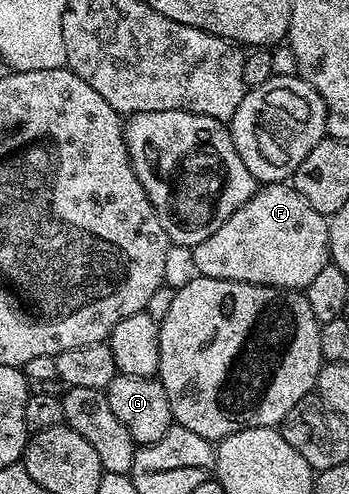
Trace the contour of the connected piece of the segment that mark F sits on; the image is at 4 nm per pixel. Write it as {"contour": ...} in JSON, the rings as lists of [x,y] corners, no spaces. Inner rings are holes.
{"contour":[[[265,183],[258,188],[251,199],[247,199],[247,203],[243,203],[243,207],[239,207],[239,211],[235,211],[235,215],[231,215],[231,219],[227,219],[227,223],[223,223],[223,227],[219,227],[219,231],[215,231],[215,235],[207,235],[207,239],[203,239],[203,243],[192,246],[192,251],[193,262],[200,276],[210,277],[211,279],[231,279],[239,283],[255,283],[256,285],[266,285],[276,289],[304,291],[313,282],[315,275],[319,275],[319,271],[323,271],[323,267],[330,264],[329,217],[315,211],[315,207],[311,207],[311,203],[307,203],[307,199],[303,199],[303,195],[299,195],[299,191],[293,188],[292,184]]]}

